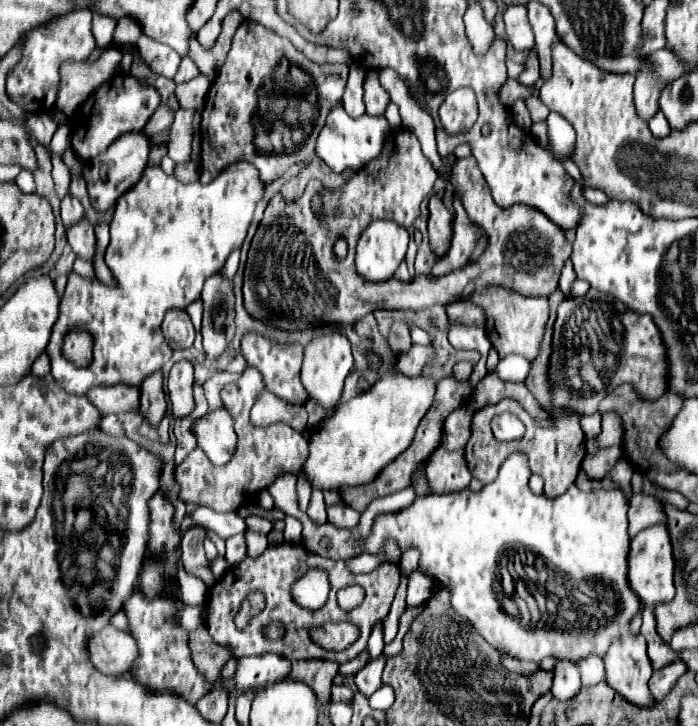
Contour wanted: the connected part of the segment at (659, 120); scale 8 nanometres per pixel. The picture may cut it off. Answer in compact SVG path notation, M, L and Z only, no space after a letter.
M658 112L650 122L650 130L652 130L652 134L654 136L668 136L670 134L670 126L668 126L668 122L666 122L666 118L662 116L662 112Z

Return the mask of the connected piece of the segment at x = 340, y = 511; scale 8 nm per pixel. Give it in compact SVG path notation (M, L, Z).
M334 504L328 508L328 522L336 528L354 528L358 524L358 518L360 514L354 512L350 506Z

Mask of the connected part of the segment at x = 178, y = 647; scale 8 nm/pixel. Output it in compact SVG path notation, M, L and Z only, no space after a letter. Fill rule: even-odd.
M136 582L132 596L122 606L126 618L128 618L128 632L136 640L138 646L138 660L134 660L134 666L130 668L132 676L150 690L166 690L178 692L184 700L190 700L196 704L206 692L212 692L214 688L222 688L224 692L234 690L234 680L216 680L210 684L192 664L190 648L188 648L188 632L176 624L176 614L180 610L178 600L156 596L154 600L146 600L142 596L142 588Z

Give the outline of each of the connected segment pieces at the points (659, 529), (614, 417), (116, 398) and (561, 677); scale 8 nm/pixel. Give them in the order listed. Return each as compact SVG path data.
M654 524L654 526L638 532L630 540L626 576L630 580L630 588L634 588L634 594L638 596L638 600L642 600L642 608L670 602L674 598L672 574L674 574L674 558L672 558L672 546L670 546L670 536L666 532L666 526Z
M602 414L602 432L596 436L598 448L622 444L622 418L618 414Z
M116 384L114 388L92 388L90 392L86 392L86 398L102 414L120 414L120 412L132 412L138 408L140 392L136 386Z
M558 662L552 694L556 700L570 700L580 692L580 672L572 662Z

